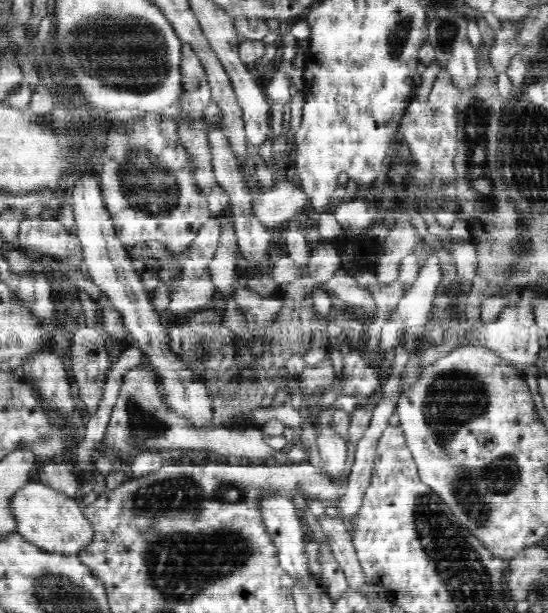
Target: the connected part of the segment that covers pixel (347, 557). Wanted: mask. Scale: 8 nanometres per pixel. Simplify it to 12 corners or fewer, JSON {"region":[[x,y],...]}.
{"region":[[324,514],[320,532],[344,570],[348,589],[368,579],[342,518]]}

